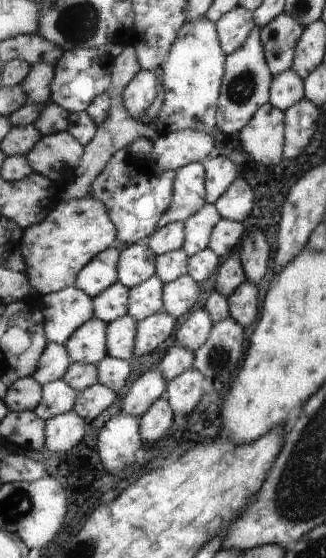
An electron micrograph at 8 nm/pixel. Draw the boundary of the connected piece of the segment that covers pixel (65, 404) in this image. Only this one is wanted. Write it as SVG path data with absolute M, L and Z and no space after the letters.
M56 380L45 386L45 398L35 411L46 422L56 416L75 410L79 393L65 380Z

